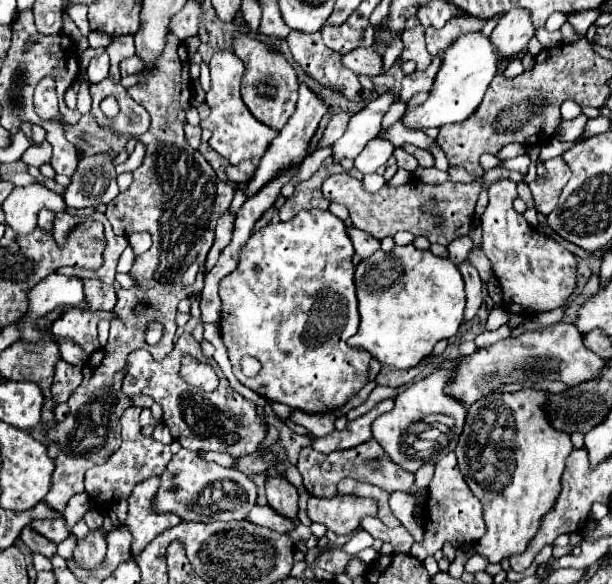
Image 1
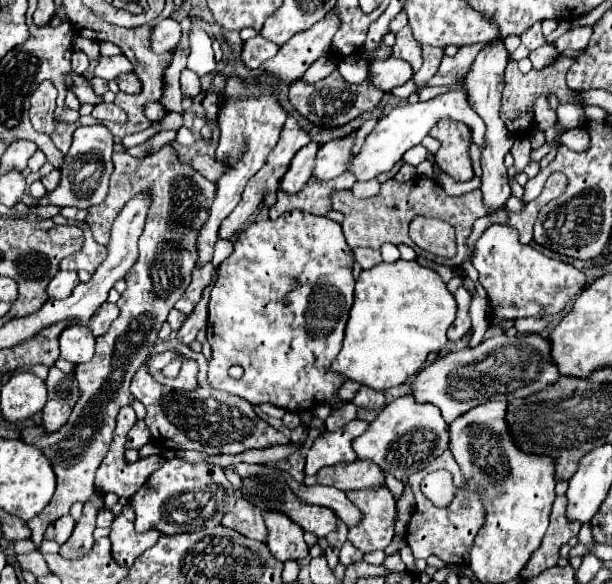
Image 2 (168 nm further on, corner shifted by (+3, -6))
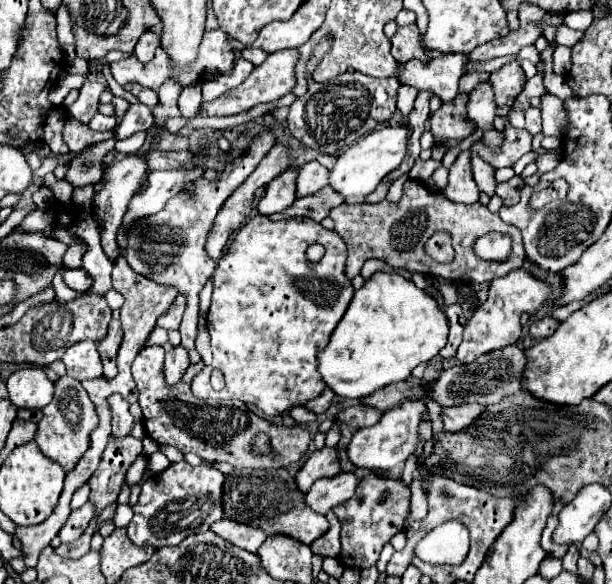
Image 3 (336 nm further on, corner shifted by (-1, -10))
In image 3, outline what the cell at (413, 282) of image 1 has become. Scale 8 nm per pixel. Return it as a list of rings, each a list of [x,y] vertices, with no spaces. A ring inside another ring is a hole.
[[[377,272],[355,290],[329,344],[317,356],[317,370],[337,396],[369,396],[391,382],[407,380],[415,366],[435,358],[447,344],[447,332],[447,318],[435,298],[403,276]]]

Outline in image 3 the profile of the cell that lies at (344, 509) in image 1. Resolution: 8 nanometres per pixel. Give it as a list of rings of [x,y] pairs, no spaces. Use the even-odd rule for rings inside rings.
[[[235,468],[223,482],[221,504],[225,518],[257,526],[265,534],[285,534],[303,544],[311,544],[323,536],[323,532],[327,532],[327,518],[323,514],[311,512],[303,498],[305,496],[299,492],[299,488],[295,488],[295,480],[285,468],[255,472],[243,472]]]

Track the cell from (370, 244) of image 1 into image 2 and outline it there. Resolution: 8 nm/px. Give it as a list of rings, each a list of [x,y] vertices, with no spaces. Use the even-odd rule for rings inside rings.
[[[353,248],[355,260],[361,264],[363,270],[373,268],[381,262],[381,252],[379,250],[371,250],[371,248]]]

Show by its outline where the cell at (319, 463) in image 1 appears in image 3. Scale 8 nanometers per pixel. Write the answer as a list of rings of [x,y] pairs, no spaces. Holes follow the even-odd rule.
[[[341,472],[333,478],[319,478],[311,490],[305,494],[305,504],[319,514],[343,504],[355,494],[355,484],[359,480],[351,472]]]

